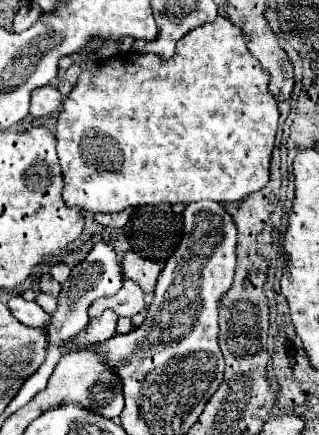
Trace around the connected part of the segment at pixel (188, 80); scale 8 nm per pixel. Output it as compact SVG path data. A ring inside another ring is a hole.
M217 16L215 22L199 26L197 30L189 32L177 42L175 54L169 60L163 60L157 54L137 54L137 52L123 52L107 60L99 60L91 64L85 72L81 72L77 86L63 102L63 110L57 120L57 152L63 170L63 200L67 206L79 206L91 212L121 212L127 206L143 206L143 204L191 204L199 200L215 200L215 202L237 202L247 198L249 194L261 190L269 182L269 166L271 166L271 152L275 146L279 122L279 108L273 94L269 94L269 74L261 68L257 58L249 54L245 46L245 36L239 26L233 26L223 16Z

